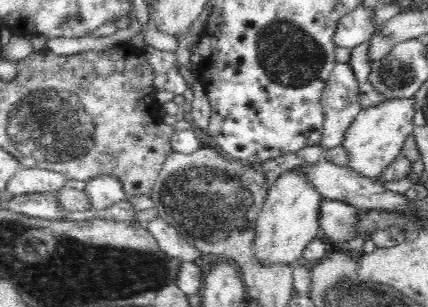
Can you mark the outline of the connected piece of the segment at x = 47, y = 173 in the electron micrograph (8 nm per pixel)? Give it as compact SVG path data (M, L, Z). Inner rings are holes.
M22 169L12 175L7 189L13 196L50 194L60 190L67 180L67 174L60 171Z

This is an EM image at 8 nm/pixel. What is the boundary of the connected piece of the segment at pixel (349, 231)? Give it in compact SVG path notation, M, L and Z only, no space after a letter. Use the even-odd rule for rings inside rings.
M322 197L318 203L318 220L321 237L332 247L337 241L343 245L353 239L353 214L355 207L342 200Z

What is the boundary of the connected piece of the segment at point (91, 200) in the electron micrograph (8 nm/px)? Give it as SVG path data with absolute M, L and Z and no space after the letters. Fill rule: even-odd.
M98 176L85 181L83 193L87 200L87 209L92 212L102 212L127 198L123 186L111 176Z

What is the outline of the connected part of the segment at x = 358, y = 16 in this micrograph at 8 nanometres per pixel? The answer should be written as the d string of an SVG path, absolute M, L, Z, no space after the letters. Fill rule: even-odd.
M362 6L342 16L336 22L336 30L332 36L334 46L338 48L352 48L360 41L372 37L372 32L375 31L375 24L372 20L373 10L368 10Z

